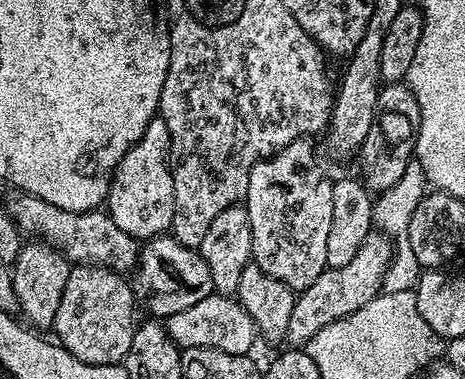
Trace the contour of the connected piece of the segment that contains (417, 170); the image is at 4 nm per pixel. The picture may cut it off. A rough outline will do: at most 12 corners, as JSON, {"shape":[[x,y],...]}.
{"shape":[[410,160],[379,193],[373,229],[392,240],[385,293],[409,292],[422,273],[408,240],[416,206],[428,194],[424,166]]}

